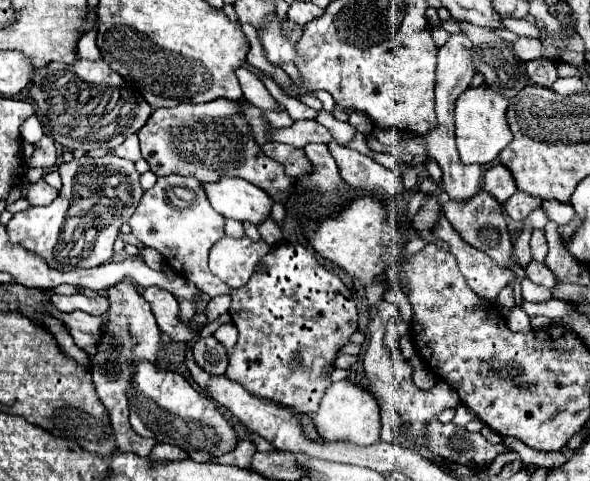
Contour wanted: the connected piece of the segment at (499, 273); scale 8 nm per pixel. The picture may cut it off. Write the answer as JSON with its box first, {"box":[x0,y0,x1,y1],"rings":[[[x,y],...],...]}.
{"box":[433,218,515,302],"rings":[[[445,218],[439,222],[439,226],[433,228],[433,234],[435,238],[445,240],[451,246],[461,274],[479,298],[495,302],[499,290],[515,280],[515,274],[509,268],[497,266],[487,254],[463,242],[463,238],[453,230],[453,226]]]}

